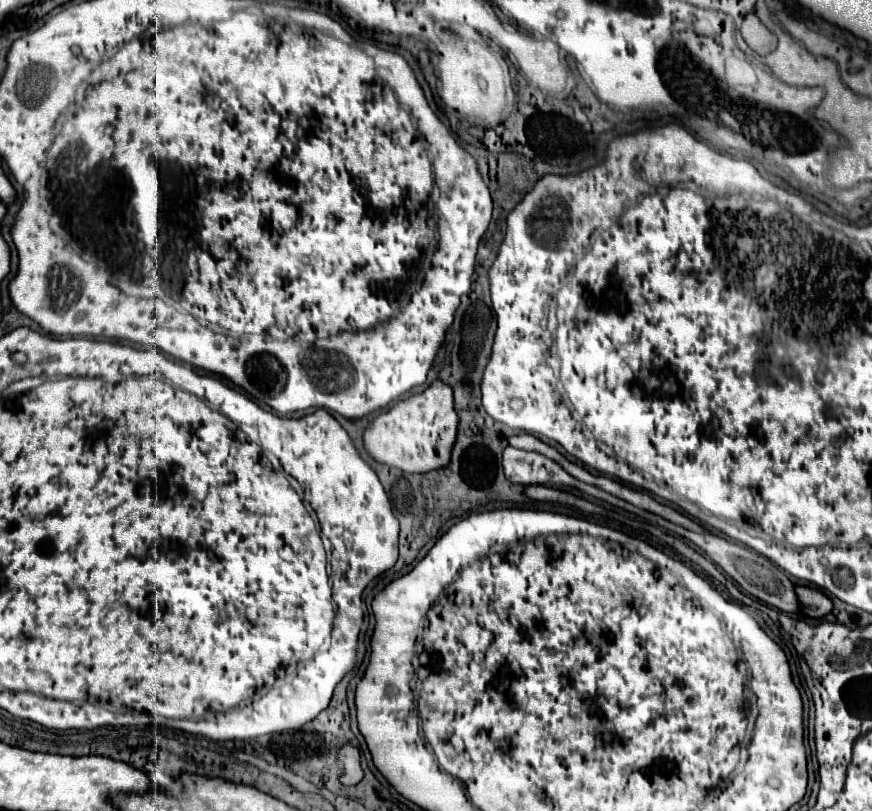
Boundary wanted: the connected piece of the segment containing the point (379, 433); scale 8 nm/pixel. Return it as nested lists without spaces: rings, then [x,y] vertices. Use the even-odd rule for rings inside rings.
[[[437,378],[427,390],[413,394],[405,400],[395,402],[389,410],[381,412],[365,430],[363,430],[363,446],[371,454],[373,460],[379,464],[387,464],[393,468],[399,468],[409,474],[427,474],[437,468],[445,468],[449,464],[449,456],[453,450],[453,444],[457,440],[457,426],[459,416],[455,412],[455,400],[453,400],[453,388]]]

